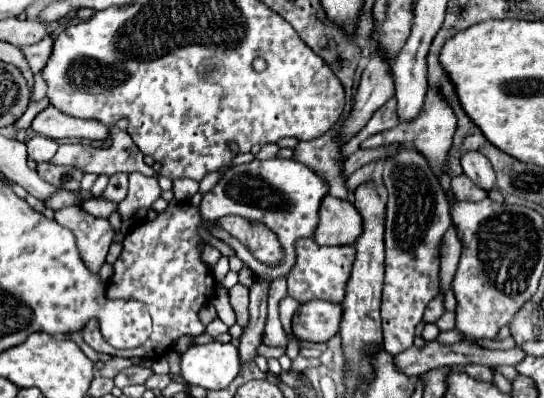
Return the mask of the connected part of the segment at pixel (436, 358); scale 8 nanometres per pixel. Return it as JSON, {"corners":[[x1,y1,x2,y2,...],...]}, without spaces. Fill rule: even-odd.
{"corners":[[430,341,426,343,424,349,416,349,416,347,410,347,406,349,404,353,396,355,394,357,394,365,398,365,398,371,408,375,408,377,418,377,422,373,426,373,428,369,436,369,436,367,442,367,442,365,448,365,452,369,456,367,464,367,464,365,470,365,470,363,478,363,478,365,486,365,490,369,498,367,498,365,512,365,516,367,520,361,524,361,526,353,518,347,514,349,508,349,508,351,500,351,500,349,484,349,484,347,478,347,476,343,468,343,468,341,460,341,460,343,454,343,454,345,440,345,436,341]]}

